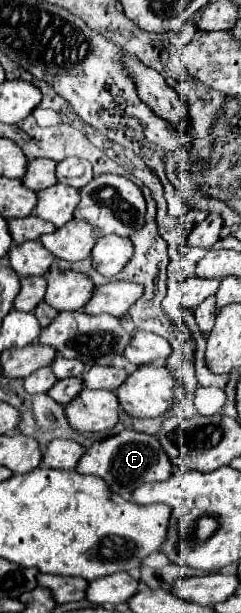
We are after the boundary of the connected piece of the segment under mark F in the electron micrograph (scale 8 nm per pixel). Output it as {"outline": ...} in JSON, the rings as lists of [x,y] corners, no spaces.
{"outline":[[[123,430],[115,436],[101,440],[101,442],[95,442],[91,448],[87,448],[85,454],[81,456],[81,460],[77,462],[75,470],[79,474],[95,474],[95,476],[103,478],[111,492],[121,494],[123,498],[129,498],[131,492],[139,484],[161,482],[161,480],[169,478],[171,476],[171,462],[155,436],[135,432],[135,430]]]}

